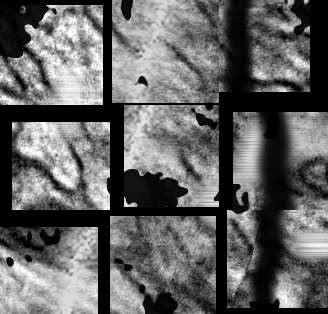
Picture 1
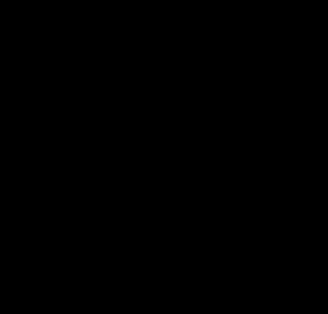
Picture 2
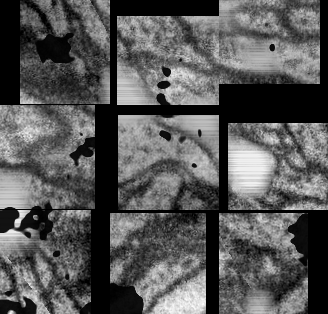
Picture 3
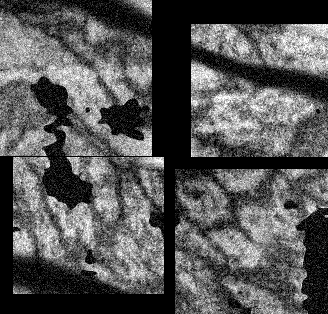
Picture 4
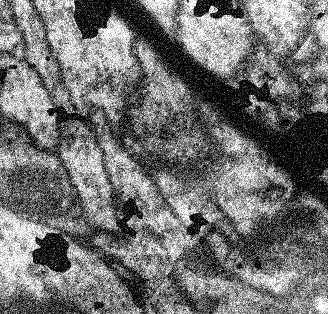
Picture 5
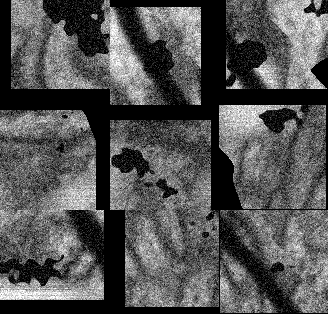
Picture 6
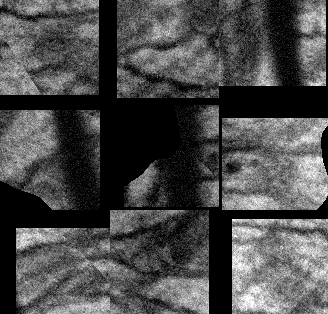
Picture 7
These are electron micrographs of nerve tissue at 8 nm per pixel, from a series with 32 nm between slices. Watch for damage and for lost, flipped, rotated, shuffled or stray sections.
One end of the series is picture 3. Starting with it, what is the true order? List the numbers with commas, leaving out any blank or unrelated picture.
3, 6, 7, 4, 1, 5

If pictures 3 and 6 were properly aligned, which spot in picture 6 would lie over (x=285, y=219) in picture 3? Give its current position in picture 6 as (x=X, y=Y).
(x=151, y=198)

